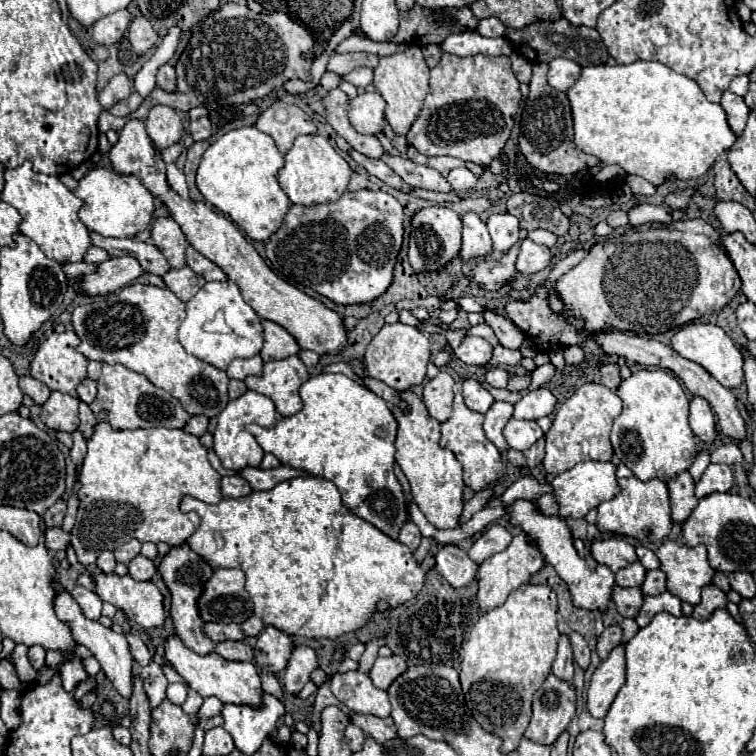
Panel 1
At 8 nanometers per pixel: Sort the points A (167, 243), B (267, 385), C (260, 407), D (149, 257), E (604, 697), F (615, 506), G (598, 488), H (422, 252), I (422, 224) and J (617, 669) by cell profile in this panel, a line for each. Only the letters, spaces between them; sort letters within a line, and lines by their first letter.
A
B
C
D
E J
F
G
H I

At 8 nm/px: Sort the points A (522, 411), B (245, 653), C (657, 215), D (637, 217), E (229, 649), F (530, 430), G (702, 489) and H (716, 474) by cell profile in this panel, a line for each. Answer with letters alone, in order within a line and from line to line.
A
B E
C D
F
G H

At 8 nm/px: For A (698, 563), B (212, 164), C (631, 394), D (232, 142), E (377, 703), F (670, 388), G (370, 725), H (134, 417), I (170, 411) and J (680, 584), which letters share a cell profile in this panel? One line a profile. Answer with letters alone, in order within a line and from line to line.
A J
B D
C F
E
G
H I

